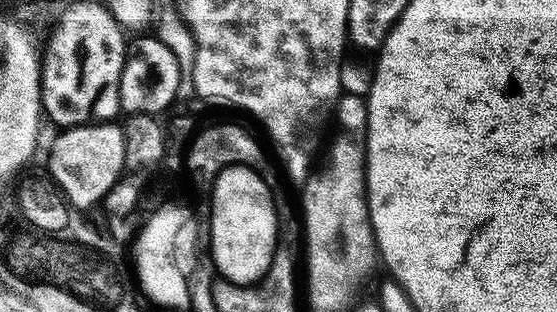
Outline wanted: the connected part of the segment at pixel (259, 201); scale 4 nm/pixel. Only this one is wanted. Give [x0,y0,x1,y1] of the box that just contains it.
[211,165,277,286]

